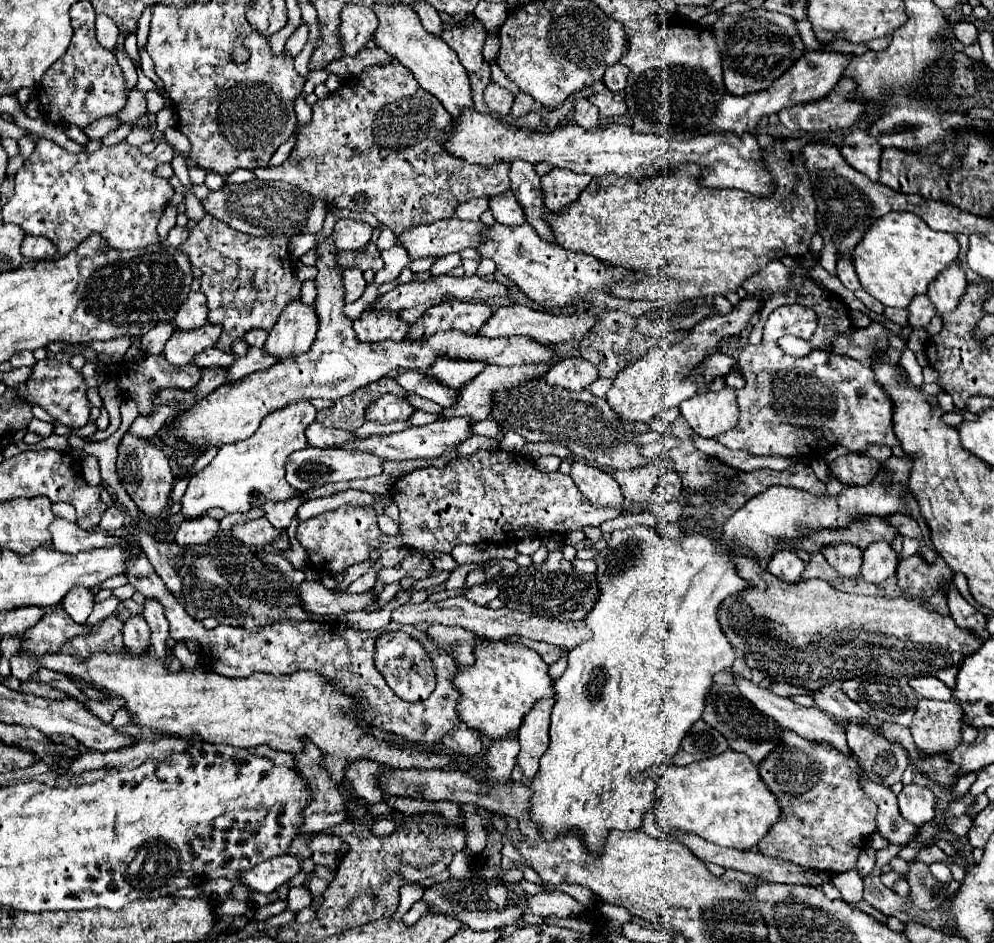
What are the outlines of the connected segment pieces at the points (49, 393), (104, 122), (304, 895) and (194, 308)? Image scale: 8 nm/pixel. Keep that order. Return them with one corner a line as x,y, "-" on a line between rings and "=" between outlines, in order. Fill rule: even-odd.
38,361
34,365
34,373
26,383
26,395
18,395
28,405
40,405
44,411
48,411
58,423
78,429
88,423
90,417
90,401
86,399
86,387
80,387
78,383
84,383
84,377
80,371
72,369
68,363
62,361
=
110,115
110,117
104,117
104,119
98,119
96,123
88,125
84,129
84,133
90,137
90,139
102,139
106,137
110,131
118,129
120,127
120,119
116,115
=
292,887
288,893
288,907
292,911
300,911
302,907
308,907
312,903
312,895
306,887
=
190,291
188,299
180,305
180,311
176,313
176,325
178,329
196,329
208,323
208,311
206,311
206,295
202,291

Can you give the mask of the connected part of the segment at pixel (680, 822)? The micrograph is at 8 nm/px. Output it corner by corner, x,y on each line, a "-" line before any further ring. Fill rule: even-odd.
732,749
712,757
704,759
700,763
690,763
686,767
676,767
672,763
650,767
650,777
656,783
656,801
654,801
654,815
656,823
662,831
682,831
682,833
696,833
698,837
722,845
722,847
734,847
740,851
752,849
758,845
758,841
768,833
768,827
780,819
780,807
776,797
770,793
770,789
764,785
762,777
758,775
756,765
748,759
744,753
736,753

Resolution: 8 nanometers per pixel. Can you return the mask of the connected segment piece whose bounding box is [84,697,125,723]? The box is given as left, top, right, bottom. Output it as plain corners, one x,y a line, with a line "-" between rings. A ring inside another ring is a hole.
112,697
111,700
103,701
88,700
84,705
101,721
111,723
114,713
124,707
125,701
119,697

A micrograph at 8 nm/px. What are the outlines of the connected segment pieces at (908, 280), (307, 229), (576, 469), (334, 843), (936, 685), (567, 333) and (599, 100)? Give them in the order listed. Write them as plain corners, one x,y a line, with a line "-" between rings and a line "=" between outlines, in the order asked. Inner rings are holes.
888,213
878,219
872,229
860,239
856,251
852,251
852,263
856,267
862,287
888,307
908,307
916,295
924,295
934,277
958,257
958,241
954,235
932,231
918,215
912,213
=
252,179
242,185
224,183
222,189
210,191
202,201
202,207
208,215
228,223
236,231
242,231
250,237
264,235
300,235
300,233
318,233
326,217
326,205
308,195
306,191
292,187
284,181
260,181
=
574,463
570,477
594,507
622,507
622,491
608,473
586,463
=
320,833
320,835
314,835
310,841
308,841
308,849
312,853
316,851
324,851
324,853
336,853
342,845
342,839
336,837
336,835
328,835
328,833
=
916,677
910,679
908,685
926,699
940,699
940,701
950,701
952,699
952,689
946,687
944,683
940,683
940,679
936,677
=
510,305
510,307
500,307
494,311
494,315
484,323
480,329
480,335
484,337
512,337
512,335
526,335
532,337
538,343
572,343
578,345
586,333
594,327
594,317
588,313
574,313
574,315
552,315
552,313
542,313
534,311
526,305
=
604,89
602,93
592,95
590,101
598,107
602,119
610,119
610,117
616,117
616,115
624,115
626,113
624,93
612,93
610,89

